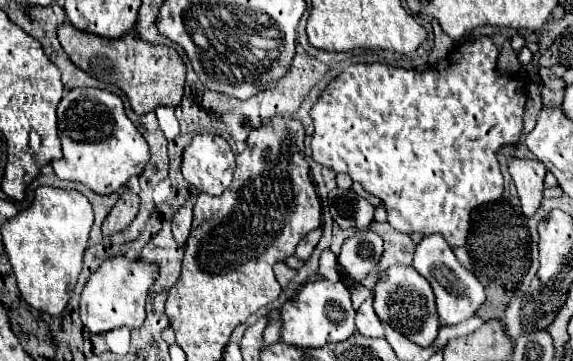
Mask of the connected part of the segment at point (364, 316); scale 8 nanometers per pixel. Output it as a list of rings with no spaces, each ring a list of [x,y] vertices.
[[[369,296],[357,310],[357,330],[359,330],[359,334],[369,336],[369,338],[383,336],[383,324],[373,310],[373,296]]]

